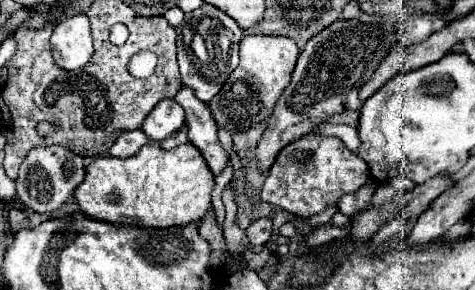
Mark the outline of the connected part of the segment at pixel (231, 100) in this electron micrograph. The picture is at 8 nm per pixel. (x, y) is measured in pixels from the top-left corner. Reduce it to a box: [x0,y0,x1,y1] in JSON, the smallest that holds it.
[209,36,299,132]

